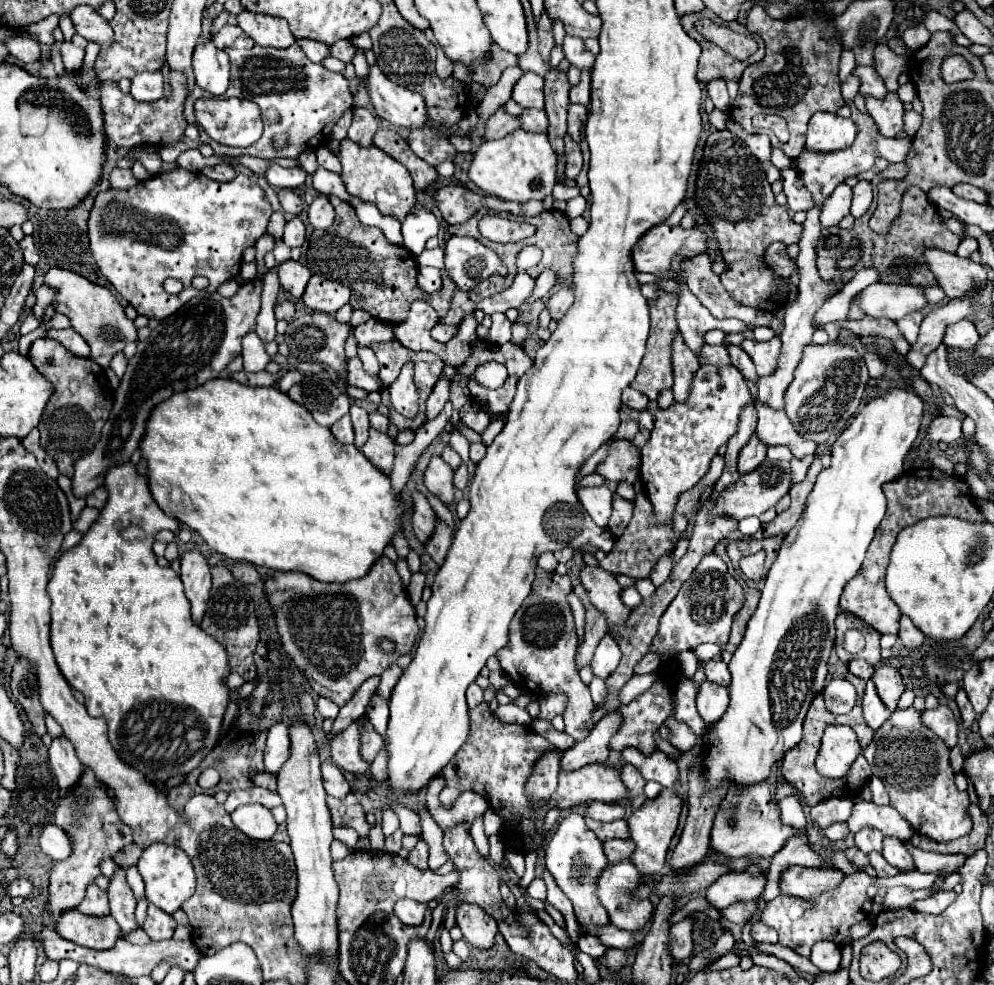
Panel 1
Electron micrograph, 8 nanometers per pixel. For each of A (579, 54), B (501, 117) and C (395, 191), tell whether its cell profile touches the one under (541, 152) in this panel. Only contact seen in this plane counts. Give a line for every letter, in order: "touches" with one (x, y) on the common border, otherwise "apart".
A: apart
B: touches (503, 136)
C: apart

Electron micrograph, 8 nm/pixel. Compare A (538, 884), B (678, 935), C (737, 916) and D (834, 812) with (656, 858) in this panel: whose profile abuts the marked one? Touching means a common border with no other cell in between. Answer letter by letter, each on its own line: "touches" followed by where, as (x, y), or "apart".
A: apart
B: apart
C: apart
D: apart

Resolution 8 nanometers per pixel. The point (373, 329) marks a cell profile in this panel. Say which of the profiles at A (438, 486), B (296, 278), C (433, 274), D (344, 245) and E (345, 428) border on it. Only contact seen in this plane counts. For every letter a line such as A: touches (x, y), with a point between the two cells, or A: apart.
A: apart
B: apart
C: apart
D: touches (381, 321)
E: apart

